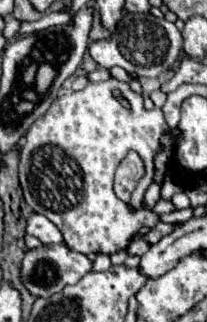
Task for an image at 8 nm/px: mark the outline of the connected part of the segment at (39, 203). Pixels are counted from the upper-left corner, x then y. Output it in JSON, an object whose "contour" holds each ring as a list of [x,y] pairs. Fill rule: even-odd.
{"contour":[[[110,78],[106,82],[88,84],[80,92],[66,92],[52,102],[48,112],[42,118],[38,118],[26,134],[26,142],[20,150],[20,166],[18,166],[18,178],[24,192],[24,200],[36,214],[46,216],[50,222],[58,226],[58,230],[64,236],[64,244],[70,250],[76,250],[82,254],[94,252],[94,254],[112,256],[114,252],[126,250],[130,240],[134,240],[134,236],[138,236],[142,228],[148,228],[148,232],[142,234],[142,240],[158,242],[176,224],[162,222],[160,214],[146,208],[144,192],[154,180],[154,168],[156,168],[154,156],[162,150],[160,140],[166,132],[168,132],[168,124],[164,120],[162,110],[160,108],[146,110],[142,104],[142,96],[132,92],[126,82],[118,82]],[[116,90],[122,94],[122,98],[128,100],[130,108],[120,104],[120,100],[114,96]],[[128,150],[136,150],[142,156],[146,174],[140,180],[138,188],[132,192],[130,202],[122,202],[120,198],[116,198],[112,190],[112,172],[116,170],[118,162],[128,154]]]}

